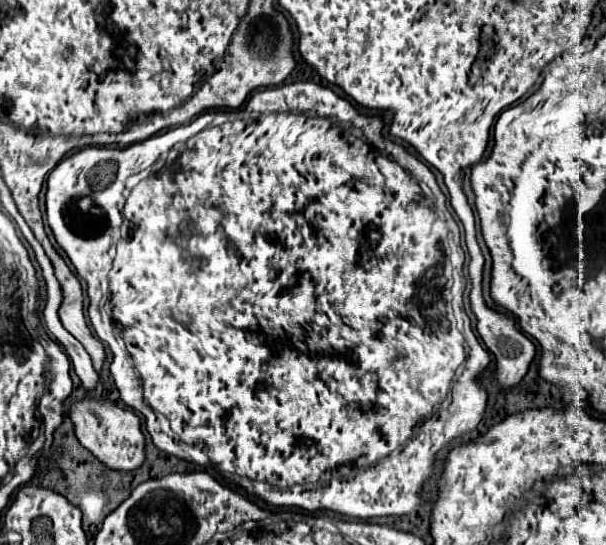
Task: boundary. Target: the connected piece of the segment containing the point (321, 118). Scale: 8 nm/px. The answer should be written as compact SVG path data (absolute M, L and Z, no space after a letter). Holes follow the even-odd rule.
M298 81L298 83L290 83L290 85L282 85L282 87L276 87L276 88L275 88L275 87L269 87L269 88L265 88L265 89L261 89L261 90L257 90L257 91L255 91L255 92L254 92L254 93L253 93L253 94L252 94L252 97L250 97L250 101L248 101L248 105L246 105L246 107L243 107L243 109L240 109L240 110L235 110L235 111L227 111L227 110L219 110L219 111L216 111L216 112L213 112L213 113L210 113L210 115L206 115L206 113L203 113L203 115L202 115L202 117L201 117L201 116L200 116L200 119L196 119L196 121L194 121L194 123L190 123L190 125L182 125L182 127L172 127L172 129L168 129L168 131L162 131L162 133L156 133L156 135L154 135L154 136L152 136L152 137L150 137L150 138L148 138L148 139L146 139L146 141L142 141L142 142L139 142L139 143L134 143L134 145L128 145L128 147L126 147L126 149L112 149L112 147L86 147L86 149L80 149L80 151L76 151L76 153L74 153L74 155L70 155L70 157L66 157L66 159L62 159L62 161L60 161L60 163L58 163L58 165L56 165L56 167L54 167L54 171L52 171L52 173L50 173L50 177L48 177L48 193L46 193L46 219L48 219L48 225L50 225L50 229L52 229L52 233L54 233L54 237L56 237L56 241L58 241L58 245L60 245L60 247L62 247L62 249L64 249L64 251L66 251L66 255L68 255L68 257L70 257L70 261L72 261L72 265L74 265L74 267L76 267L76 273L78 273L78 277L80 277L80 279L84 279L84 281L86 281L86 285L88 285L88 289L86 289L86 291L88 291L88 297L90 297L90 307L88 307L88 315L90 315L90 323L92 323L92 329L94 329L94 335L96 335L96 337L98 337L98 339L100 339L100 341L102 341L102 343L104 343L104 345L106 345L106 347L108 347L108 349L110 349L110 351L112 351L112 363L110 363L110 373L112 373L112 377L114 377L114 383L116 383L116 387L118 387L118 391L120 391L120 397L122 397L122 401L126 401L126 405L130 405L130 407L132 407L132 409L134 409L134 407L136 407L136 409L138 409L138 411L140 411L140 413L142 413L142 415L144 415L144 419L146 419L146 429L148 429L148 433L150 433L150 437L152 437L152 443L154 443L154 445L156 445L156 447L158 447L158 449L160 449L160 451L164 451L164 453L168 453L168 455L174 455L174 457L180 457L180 459L186 459L186 461L190 461L190 463L198 463L198 465L200 465L200 466L207 466L207 465L214 465L214 467L218 467L218 469L222 469L222 471L226 471L226 473L236 473L236 475L244 475L244 477L248 477L248 479L252 479L252 481L262 481L262 483L266 483L266 485L242 485L242 487L246 487L246 491L248 491L248 493L254 493L254 495L258 495L258 497L262 497L262 499L264 499L264 501L266 501L266 503L270 503L270 505L276 505L276 507L300 507L300 509L308 509L308 511L320 511L320 509L326 509L326 511L334 511L334 513L340 513L340 515L345 515L345 516L346 516L346 517L348 517L348 518L349 518L349 519L358 519L358 520L359 520L359 519L360 519L360 520L367 520L367 519L371 519L371 518L377 518L377 517L386 517L386 516L392 516L392 515L394 515L394 516L402 516L402 515L408 515L408 513L412 513L412 511L418 511L418 509L420 509L420 507L422 507L422 489L424 489L424 485L426 485L426 481L430 481L430 479L432 479L432 473L434 473L434 461L436 461L436 455L438 455L438 453L440 453L440 451L444 451L444 449L448 449L448 447L450 447L450 445L452 445L452 443L454 443L454 441L456 441L456 439L460 439L460 437L464 437L464 435L466 435L466 433L472 433L472 431L474 431L474 429L476 429L476 427L478 427L478 423L480 423L480 421L482 421L482 415L484 415L484 409L486 409L486 397L488 397L488 395L486 395L486 391L484 391L484 389L482 389L482 387L480 387L480 385L478 385L478 381L476 381L476 377L478 377L478 373L480 373L480 371L482 371L482 369L484 369L484 367L486 367L486 365L488 365L488 363L490 363L490 355L488 355L488 351L486 351L486 349L484 349L484 347L482 347L482 345L480 345L480 341L478 341L478 339L476 339L476 335L474 335L474 333L472 333L472 329L470 329L470 323L468 323L468 321L466 321L466 323L464 323L464 331L462 331L462 333L464 333L464 339L462 339L462 333L460 333L460 331L458 331L458 329L456 329L456 321L454 321L454 315L452 315L452 317L450 317L450 315L448 315L448 313L450 313L450 285L462 285L462 261L454 261L454 260L457 260L457 259L458 259L458 260L462 260L462 247L461 247L461 240L460 240L460 229L459 229L459 226L458 226L458 224L457 224L457 222L456 222L456 221L454 221L454 219L453 219L453 216L452 216L452 215L451 215L451 213L450 213L450 212L449 212L449 211L446 211L446 215L445 215L445 216L446 216L446 219L447 219L447 220L446 220L446 224L447 224L447 225L446 225L446 226L445 226L445 228L444 228L444 231L445 231L445 232L446 232L446 233L445 233L445 235L446 235L446 236L443 236L443 233L441 233L441 239L440 239L440 235L438 235L438 233L436 233L436 227L434 227L434 225L436 225L436 219L438 219L438 217L436 217L436 211L434 211L434 203L432 203L432 199L430 199L430 197L428 197L428 203L426 203L426 197L424 197L424 193L422 193L422 189L420 189L420 187L418 187L418 181L423 181L423 182L424 182L424 183L426 183L426 184L427 184L427 185L428 185L428 187L429 187L429 188L430 188L430 187L432 187L432 191L434 191L434 197L442 197L442 195L444 195L444 194L443 194L443 193L442 193L442 191L440 191L440 189L438 189L438 183L437 183L437 181L436 181L436 178L435 178L435 176L434 176L434 174L433 174L433 173L432 173L432 172L431 172L431 170L430 170L430 169L429 169L429 167L428 167L428 166L426 166L426 164L425 164L425 163L420 163L420 165L422 165L422 167L420 167L420 171L418 171L418 169L416 169L416 167L412 167L412 171L408 171L408 169L402 169L402 167L400 167L400 165L398 165L398 163L396 163L396 161L392 161L392 159L390 159L390 157L384 157L384 155L382 155L382 153L380 153L380 151L378 151L378 149L374 149L374 147L372 147L372 145L370 145L370 143L368 143L368 141L366 141L366 137L356 137L356 135L354 135L354 129L356 129L356 127L358 127L358 129L362 129L362 131L364 131L364 135L366 135L366 137L370 137L370 133L372 133L372 135L374 135L374 131L376 131L376 135L380 135L380 127L382 127L382 119L380 119L380 117L366 117L366 115L360 115L360 113L358 113L358 111L356 111L356 109L354 109L354 107L352 107L352 103L350 103L350 101L346 101L346 99L342 99L342 97L338 97L338 95L336 95L336 93L334 93L334 91L332 91L332 89L328 89L328 87L322 87L322 85L318 85L318 83L312 83L312 81ZM109 299L112 299L112 305L114 305L114 309L112 309L112 317L114 317L114 320L113 320L113 319L112 319L112 317L110 317L110 315L109 315L109 314L108 314L108 312L107 312L107 311L104 311L104 310L105 310L105 309L104 309L104 307L105 307L105 305L106 305L106 303L108 303L108 300L109 300ZM202 323L210 323L210 331L188 331L188 329L194 329L194 327L202 327ZM464 357L466 357L466 365L464 365L464 371L462 371L462 375L460 375L460 377L458 377L458 379L456 379L456 383L454 383L454 387L452 387L452 377L454 377L454 373L456 373L456 369L458 369L458 367L460 367L460 365L462 365L462 363L464 363Z

